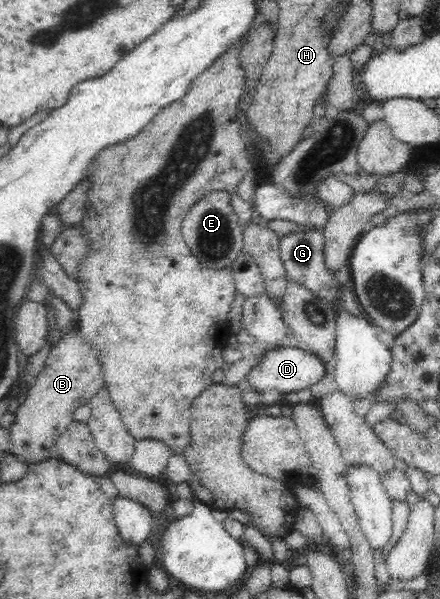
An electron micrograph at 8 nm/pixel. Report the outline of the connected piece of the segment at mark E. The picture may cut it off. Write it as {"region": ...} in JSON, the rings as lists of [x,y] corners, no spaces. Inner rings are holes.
{"region":[[[213,191],[197,201],[184,219],[181,233],[191,255],[209,270],[228,268],[243,253],[243,226],[230,204],[228,192]]]}

